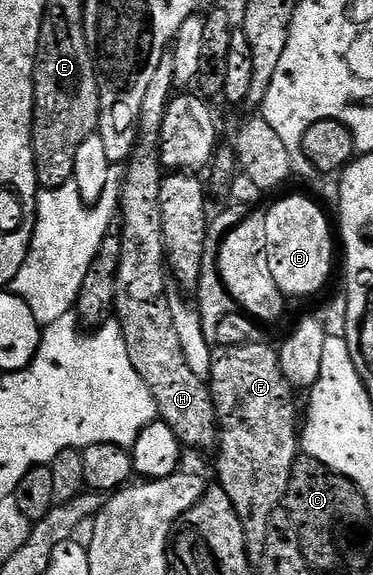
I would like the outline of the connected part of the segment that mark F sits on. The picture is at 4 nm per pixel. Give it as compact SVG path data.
M243 343L237 345L229 345L223 351L217 352L215 354L214 360L212 362L212 371L210 374L210 388L211 388L211 395L213 399L213 405L216 408L216 423L219 426L219 442L218 442L218 452L220 451L220 458L216 461L216 473L220 476L220 481L218 481L219 488L224 489L226 491L226 495L230 495L230 503L234 503L234 511L238 515L238 519L242 523L242 529L245 531L245 539L246 539L246 547L248 550L253 550L256 545L255 537L257 535L258 541L260 544L264 545L268 541L268 524L272 521L272 512L275 509L279 510L281 508L282 502L284 500L284 496L286 495L286 491L288 490L288 484L290 483L290 471L294 467L294 463L296 462L298 454L301 452L302 449L302 433L301 430L298 428L298 421L296 425L296 397L297 394L294 392L292 384L286 379L286 375L282 373L282 367L280 366L280 354L277 352L275 348L272 349L268 345L252 345L253 343Z

